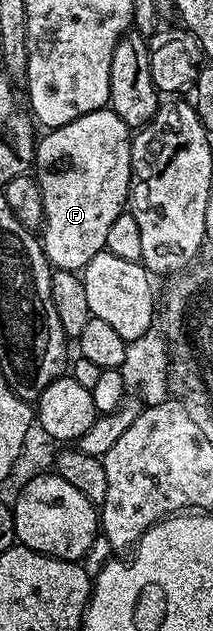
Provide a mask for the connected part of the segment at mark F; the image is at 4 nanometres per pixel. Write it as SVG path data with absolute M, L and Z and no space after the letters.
M106 106L95 110L91 114L83 114L83 118L75 118L75 122L67 122L67 126L50 128L44 135L45 137L42 140L40 137L35 144L35 179L43 196L43 220L39 229L41 247L44 248L45 257L48 258L50 265L54 269L62 272L80 273L91 262L91 258L95 258L95 254L105 251L105 243L107 242L111 222L115 222L115 218L119 218L119 214L126 211L131 170L133 169L131 166L131 150L129 149L131 129L123 122L123 118L119 118L119 114L113 112L112 107Z

